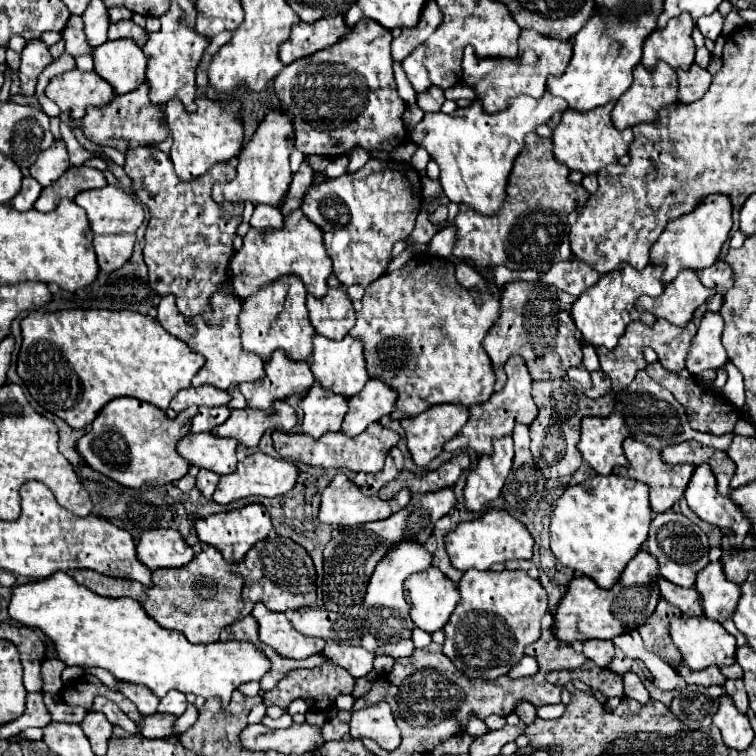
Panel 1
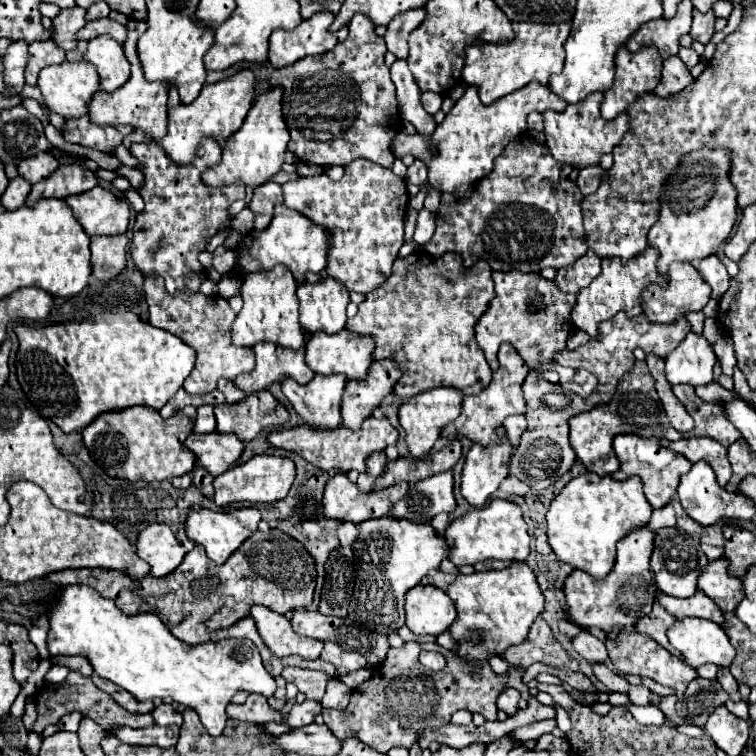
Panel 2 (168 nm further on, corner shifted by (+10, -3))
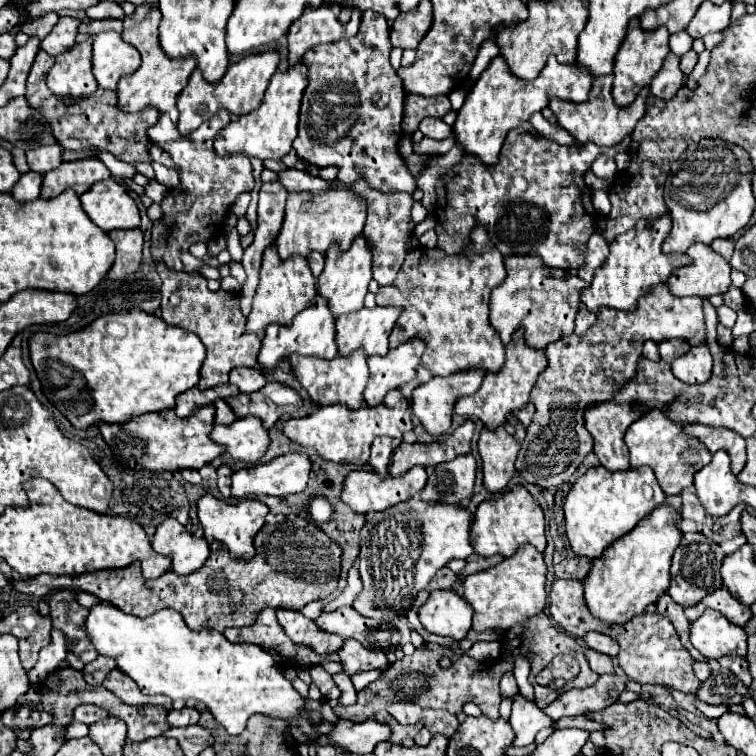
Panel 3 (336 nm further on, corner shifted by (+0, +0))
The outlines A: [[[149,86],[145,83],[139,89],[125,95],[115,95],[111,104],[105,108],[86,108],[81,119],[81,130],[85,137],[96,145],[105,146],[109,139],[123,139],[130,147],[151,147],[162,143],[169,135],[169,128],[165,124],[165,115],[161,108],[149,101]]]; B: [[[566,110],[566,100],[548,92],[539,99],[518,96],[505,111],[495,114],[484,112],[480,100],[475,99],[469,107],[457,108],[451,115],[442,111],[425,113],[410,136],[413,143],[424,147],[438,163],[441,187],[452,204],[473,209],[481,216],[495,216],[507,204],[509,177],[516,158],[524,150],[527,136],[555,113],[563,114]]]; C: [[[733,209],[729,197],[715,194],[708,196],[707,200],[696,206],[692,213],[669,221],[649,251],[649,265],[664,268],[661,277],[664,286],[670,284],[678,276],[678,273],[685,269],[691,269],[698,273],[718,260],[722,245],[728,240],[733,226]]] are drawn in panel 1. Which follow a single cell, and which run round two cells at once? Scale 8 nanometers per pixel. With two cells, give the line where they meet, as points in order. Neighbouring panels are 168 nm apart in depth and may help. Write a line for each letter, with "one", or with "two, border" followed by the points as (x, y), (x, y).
A: one
B: one
C: one

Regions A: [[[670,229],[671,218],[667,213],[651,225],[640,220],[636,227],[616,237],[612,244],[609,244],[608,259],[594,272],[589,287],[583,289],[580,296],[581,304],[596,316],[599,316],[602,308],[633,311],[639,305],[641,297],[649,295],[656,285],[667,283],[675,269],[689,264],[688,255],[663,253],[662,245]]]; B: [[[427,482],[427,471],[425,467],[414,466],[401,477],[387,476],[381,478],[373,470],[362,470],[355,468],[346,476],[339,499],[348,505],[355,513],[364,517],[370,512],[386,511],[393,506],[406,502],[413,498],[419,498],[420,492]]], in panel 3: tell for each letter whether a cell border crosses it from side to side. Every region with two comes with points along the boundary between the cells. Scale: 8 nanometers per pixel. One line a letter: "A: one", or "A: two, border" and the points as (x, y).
A: one
B: one

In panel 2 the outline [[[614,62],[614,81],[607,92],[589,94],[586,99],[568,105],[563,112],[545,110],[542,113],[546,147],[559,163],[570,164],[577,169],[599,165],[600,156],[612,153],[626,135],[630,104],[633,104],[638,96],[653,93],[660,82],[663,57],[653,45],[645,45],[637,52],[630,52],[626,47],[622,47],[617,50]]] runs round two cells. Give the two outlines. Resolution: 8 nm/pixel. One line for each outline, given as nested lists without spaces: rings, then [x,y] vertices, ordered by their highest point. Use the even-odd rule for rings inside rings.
[[[645,45],[637,52],[630,52],[626,47],[622,47],[617,50],[614,62],[614,81],[612,81],[611,88],[603,93],[604,98],[600,104],[600,113],[606,120],[615,120],[616,116],[628,111],[630,104],[633,104],[638,96],[653,93],[654,88],[660,82],[663,68],[663,57],[659,54],[658,48],[653,45]]]
[[[603,92],[589,94],[586,99],[568,105],[563,112],[545,110],[542,113],[544,121],[544,136],[546,147],[554,160],[561,164],[570,164],[573,168],[582,169],[587,166],[599,165],[600,156],[612,153],[626,135],[629,127],[627,111],[616,116],[615,120],[606,120],[600,113],[600,104],[604,98]]]

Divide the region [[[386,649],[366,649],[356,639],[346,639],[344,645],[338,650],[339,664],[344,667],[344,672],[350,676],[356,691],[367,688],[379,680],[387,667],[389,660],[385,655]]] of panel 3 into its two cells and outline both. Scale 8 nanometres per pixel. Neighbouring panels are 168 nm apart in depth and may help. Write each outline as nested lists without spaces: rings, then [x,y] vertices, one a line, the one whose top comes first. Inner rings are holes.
[[[346,639],[344,645],[338,650],[338,656],[340,656],[339,664],[342,664],[344,672],[349,676],[363,671],[371,671],[371,669],[383,671],[389,667],[389,660],[385,652],[386,649],[384,648],[377,650],[366,649],[356,639]]]
[[[371,669],[371,671],[363,671],[362,673],[357,674],[355,673],[353,676],[350,676],[350,681],[352,681],[352,685],[355,686],[354,689],[356,689],[356,691],[360,691],[379,680],[382,673],[383,671],[380,669]]]

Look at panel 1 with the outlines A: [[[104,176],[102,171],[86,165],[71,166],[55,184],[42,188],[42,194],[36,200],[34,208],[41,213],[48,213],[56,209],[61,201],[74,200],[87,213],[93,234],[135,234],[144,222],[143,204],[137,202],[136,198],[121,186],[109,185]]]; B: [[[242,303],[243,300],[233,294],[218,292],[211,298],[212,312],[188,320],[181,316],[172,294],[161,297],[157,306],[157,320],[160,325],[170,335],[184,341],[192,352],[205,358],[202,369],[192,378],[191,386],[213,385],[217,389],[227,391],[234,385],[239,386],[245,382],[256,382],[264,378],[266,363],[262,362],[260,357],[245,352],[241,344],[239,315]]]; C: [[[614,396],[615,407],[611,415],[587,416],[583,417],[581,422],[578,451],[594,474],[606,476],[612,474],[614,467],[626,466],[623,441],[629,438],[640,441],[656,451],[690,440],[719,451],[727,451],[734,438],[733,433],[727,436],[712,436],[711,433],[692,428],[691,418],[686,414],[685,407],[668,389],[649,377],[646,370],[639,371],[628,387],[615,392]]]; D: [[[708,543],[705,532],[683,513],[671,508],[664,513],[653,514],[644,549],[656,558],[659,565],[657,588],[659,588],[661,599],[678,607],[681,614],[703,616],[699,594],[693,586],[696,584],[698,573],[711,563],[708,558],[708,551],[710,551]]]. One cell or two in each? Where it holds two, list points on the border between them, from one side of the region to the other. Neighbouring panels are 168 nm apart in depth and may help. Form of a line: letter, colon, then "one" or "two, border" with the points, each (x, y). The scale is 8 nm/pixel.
A: two, border (108, 185), (105, 184), (99, 188), (84, 190), (72, 199)
B: one
C: one
D: two, border (659, 576), (661, 575), (680, 586), (692, 586)

